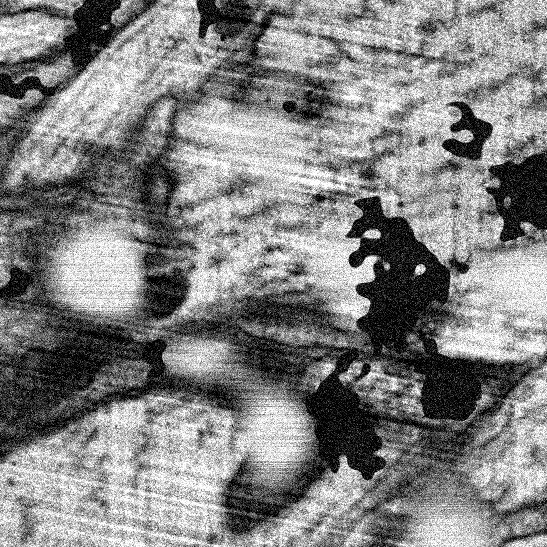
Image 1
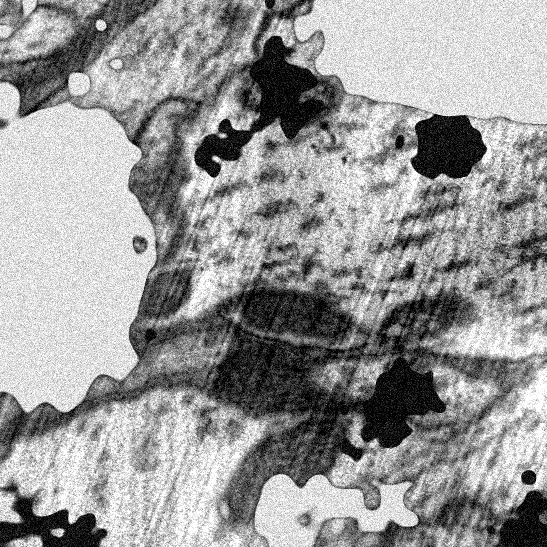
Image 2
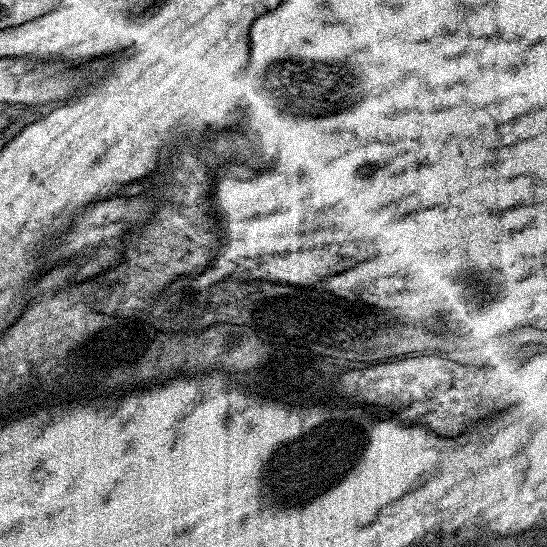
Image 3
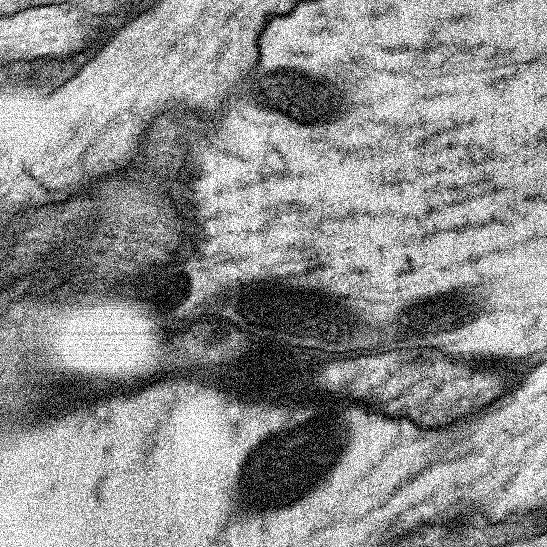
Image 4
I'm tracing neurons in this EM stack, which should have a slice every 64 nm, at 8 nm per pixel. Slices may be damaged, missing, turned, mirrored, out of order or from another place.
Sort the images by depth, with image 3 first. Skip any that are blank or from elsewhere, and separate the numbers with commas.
3, 4, 2, 1

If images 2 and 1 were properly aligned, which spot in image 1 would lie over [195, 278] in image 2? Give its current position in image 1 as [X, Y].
[195, 278]

